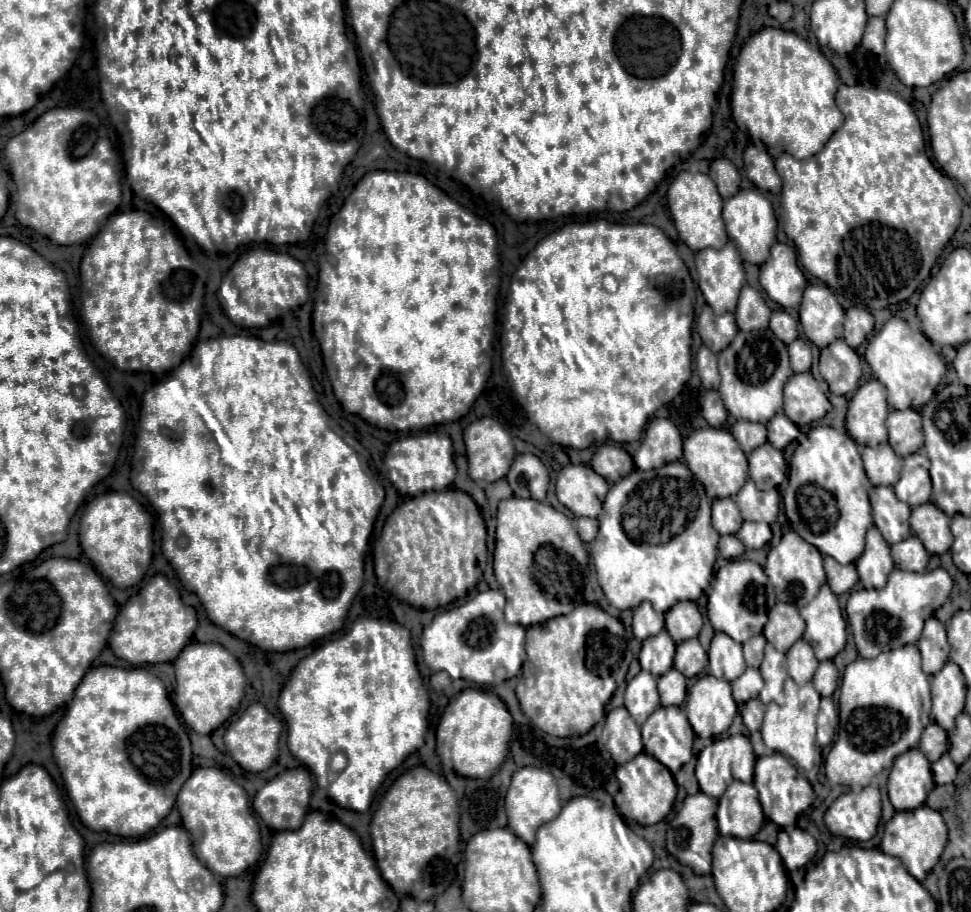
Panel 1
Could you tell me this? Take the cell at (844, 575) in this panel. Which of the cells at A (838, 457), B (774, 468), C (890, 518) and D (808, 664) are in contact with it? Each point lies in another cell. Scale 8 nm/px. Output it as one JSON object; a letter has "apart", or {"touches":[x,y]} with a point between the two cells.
{"A":{"touches":[837,561]},"B":"apart","C":"apart","D":"apart"}

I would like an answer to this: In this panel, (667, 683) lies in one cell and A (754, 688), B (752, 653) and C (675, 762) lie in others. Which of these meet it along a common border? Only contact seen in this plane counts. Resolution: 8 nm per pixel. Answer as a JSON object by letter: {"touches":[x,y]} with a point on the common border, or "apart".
{"A":"apart","B":"apart","C":{"touches":[672,705]}}

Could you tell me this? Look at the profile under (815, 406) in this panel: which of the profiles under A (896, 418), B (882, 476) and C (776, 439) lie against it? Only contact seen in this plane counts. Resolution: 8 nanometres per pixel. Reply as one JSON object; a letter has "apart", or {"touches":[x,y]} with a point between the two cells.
{"A":"apart","B":"apart","C":{"touches":[791,420]}}

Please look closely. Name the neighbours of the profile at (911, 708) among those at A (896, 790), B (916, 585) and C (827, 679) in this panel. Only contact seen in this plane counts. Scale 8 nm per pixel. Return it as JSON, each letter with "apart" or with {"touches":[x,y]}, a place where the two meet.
{"A":{"touches":[899,756]},"B":{"touches":[886,651]},"C":{"touches":[839,684]}}

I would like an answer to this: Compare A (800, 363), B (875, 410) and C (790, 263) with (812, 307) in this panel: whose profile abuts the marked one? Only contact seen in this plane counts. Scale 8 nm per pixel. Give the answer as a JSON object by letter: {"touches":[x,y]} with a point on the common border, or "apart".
{"A":{"touches":[807,340]},"B":"apart","C":{"touches":[802,296]}}

